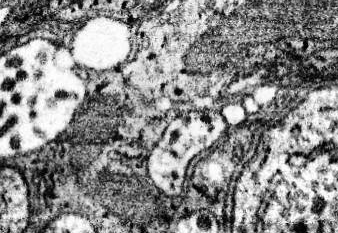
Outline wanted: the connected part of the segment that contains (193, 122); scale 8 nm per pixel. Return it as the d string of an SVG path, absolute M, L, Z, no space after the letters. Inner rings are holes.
M188 111L180 113L166 129L164 137L154 145L150 157L148 157L148 175L152 183L158 187L160 193L166 197L178 197L182 193L182 183L186 177L186 169L192 157L196 153L202 153L210 149L224 133L226 133L226 123L218 111Z

